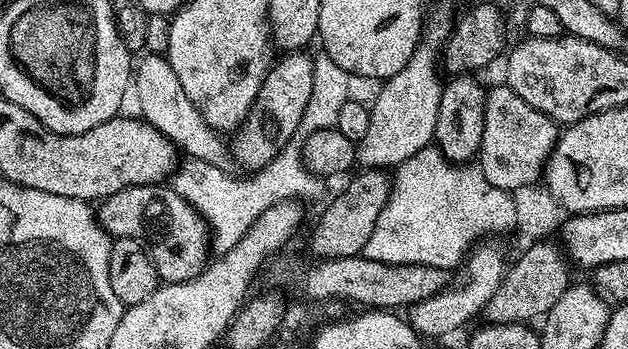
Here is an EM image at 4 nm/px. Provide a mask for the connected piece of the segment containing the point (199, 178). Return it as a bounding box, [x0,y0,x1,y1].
[171,54,352,255]

